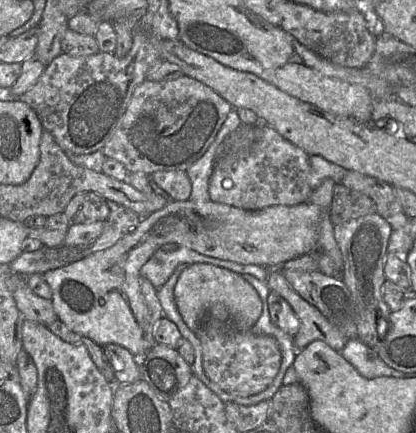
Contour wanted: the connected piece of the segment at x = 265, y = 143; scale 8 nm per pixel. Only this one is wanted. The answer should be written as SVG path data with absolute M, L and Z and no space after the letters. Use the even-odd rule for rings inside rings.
M258 123L256 125L256 140L254 141L249 151L239 154L237 156L226 156L225 158L221 158L217 160L217 163L215 158L215 166L209 178L208 191L209 191L210 199L211 201L216 203L223 203L244 210L259 210L274 205L294 206L307 202L313 191L309 184L309 175L310 175L309 159L310 156L305 151L303 151L301 148L295 146L294 144L286 140L274 128L264 123Z

